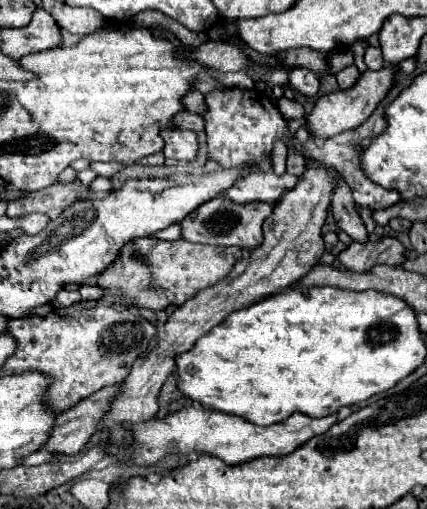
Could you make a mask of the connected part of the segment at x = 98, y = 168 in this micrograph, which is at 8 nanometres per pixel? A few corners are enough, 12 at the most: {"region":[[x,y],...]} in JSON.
{"region":[[93,162],[99,176],[113,178],[127,168],[121,162]]}

